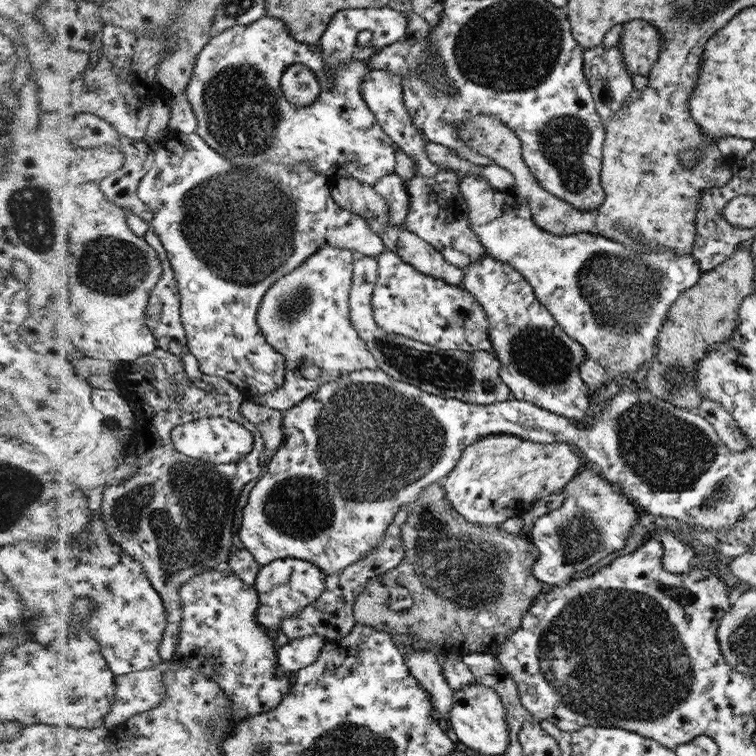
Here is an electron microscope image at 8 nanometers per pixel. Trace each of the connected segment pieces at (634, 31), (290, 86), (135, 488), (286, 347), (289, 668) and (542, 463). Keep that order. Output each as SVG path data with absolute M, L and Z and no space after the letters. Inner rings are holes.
M629 20L622 24L619 49L630 74L647 75L659 57L661 34L646 20Z
M302 63L295 64L285 72L283 89L292 110L295 108L310 109L316 104L316 98L320 94L320 85L316 76Z
M159 348L159 350L154 351L151 355L143 356L135 361L133 364L129 365L129 370L127 372L122 372L122 377L129 383L130 389L125 393L131 399L130 403L134 408L134 412L136 412L136 418L139 419L140 426L142 426L142 430L144 432L137 433L146 433L148 436L146 438L152 438L152 440L148 441L147 446L149 448L148 455L143 455L140 459L139 467L140 470L132 476L130 479L123 480L122 482L113 482L113 484L108 484L101 494L101 504L100 509L102 510L103 517L107 522L107 529L113 540L118 544L123 546L125 551L128 551L135 559L141 560L146 567L147 572L149 573L150 580L153 582L153 586L161 592L161 595L165 599L166 608L168 608L169 613L169 627L166 628L165 632L165 640L161 642L161 655L163 659L166 661L171 661L177 654L178 647L181 644L181 628L184 626L184 608L185 608L185 599L184 596L181 595L182 588L186 588L186 584L190 584L190 579L193 579L194 576L200 575L202 571L207 571L208 569L220 569L222 568L222 562L228 562L228 560L232 559L232 546L234 546L234 526L236 526L236 510L238 510L238 500L240 500L240 494L242 494L242 490L252 482L252 480L258 480L260 476L262 476L262 472L264 472L264 468L268 467L270 456L266 453L266 440L262 434L262 431L259 429L257 424L250 422L247 419L247 416L241 412L242 405L248 401L247 394L244 395L243 391L236 387L234 383L230 383L228 379L225 377L218 377L216 379L212 379L204 374L204 378L207 381L212 381L212 386L215 388L215 392L211 393L207 390L202 390L201 388L196 387L194 385L194 381L188 377L188 373L186 373L186 364L184 359L173 352L168 352ZM216 416L226 416L235 420L236 422L240 422L245 425L246 428L249 428L253 431L256 437L256 446L254 448L254 452L248 454L246 458L243 458L240 462L232 463L232 464L216 464L210 463L208 461L200 461L198 458L192 458L182 452L179 452L173 442L173 430L180 426L181 424L186 424L192 421L197 421L198 419L210 418Z
M326 245L296 271L277 280L266 293L259 324L270 345L286 356L289 371L285 387L254 398L254 403L287 412L327 383L358 370L377 369L376 358L352 328L352 318L348 318L354 255L350 249Z
M307 636L298 640L289 641L280 648L280 665L286 672L298 672L310 666L320 654L323 644L329 641L321 636Z
M497 432L483 436L470 444L447 478L440 482L446 497L467 521L489 527L500 526L506 520L522 516L537 500L549 494L559 493L573 479L583 463L580 454L566 443L539 444L513 433Z

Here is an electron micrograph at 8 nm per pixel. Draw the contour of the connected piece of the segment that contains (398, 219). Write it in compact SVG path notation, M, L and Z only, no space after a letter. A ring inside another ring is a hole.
M394 173L383 176L376 184L372 184L372 188L387 200L389 206L389 224L384 225L398 226L404 223L409 209L409 195L404 180Z

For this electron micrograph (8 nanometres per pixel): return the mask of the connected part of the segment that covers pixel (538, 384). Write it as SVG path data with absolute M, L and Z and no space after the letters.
M486 254L482 259L464 268L464 274L462 287L473 294L484 306L489 320L489 336L493 342L490 352L501 360L501 377L512 390L514 398L530 401L572 422L582 422L582 418L586 416L586 410L590 408L590 398L588 398L590 390L581 377L581 366L585 362L585 356L588 355L584 346L574 341L569 334L566 334L565 329L558 325L549 309L541 304L533 285L513 265Z

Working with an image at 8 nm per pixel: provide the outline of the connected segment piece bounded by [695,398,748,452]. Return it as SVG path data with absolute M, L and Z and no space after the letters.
M704 398L695 412L713 425L726 448L732 449L733 452L742 452L748 447L745 434L742 434L733 416L719 402Z

